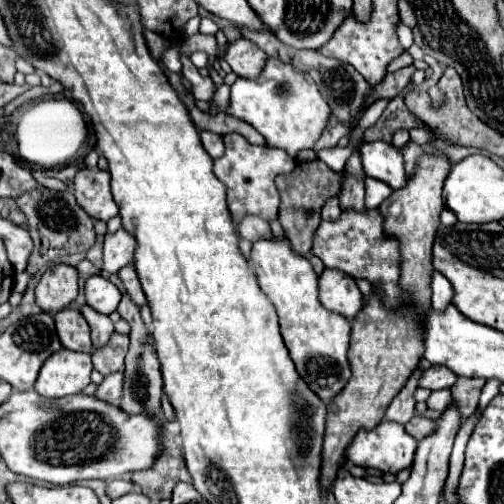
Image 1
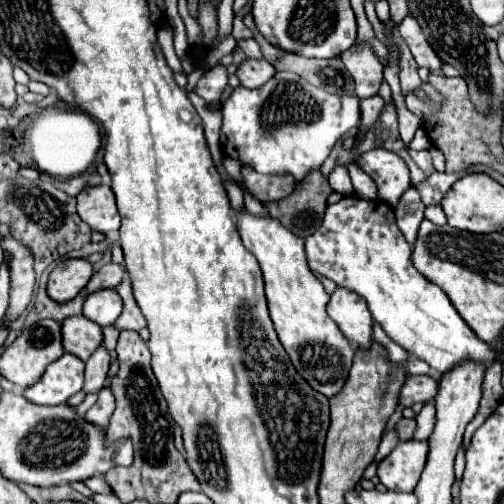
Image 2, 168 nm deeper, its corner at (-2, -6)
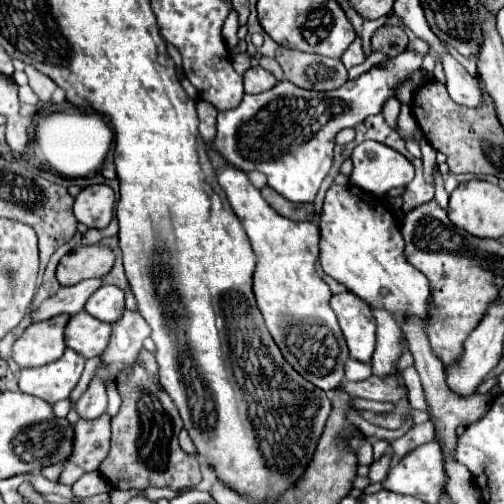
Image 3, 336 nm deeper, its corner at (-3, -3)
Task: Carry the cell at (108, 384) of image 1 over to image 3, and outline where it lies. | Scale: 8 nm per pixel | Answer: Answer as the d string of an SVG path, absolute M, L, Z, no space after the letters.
M104 412L94 420L78 420L74 424L76 442L70 464L64 464L60 482L74 484L82 474L98 468L110 450L110 416Z

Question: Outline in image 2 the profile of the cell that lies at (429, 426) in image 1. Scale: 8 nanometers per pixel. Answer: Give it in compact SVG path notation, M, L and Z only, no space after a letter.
M405 417L399 419L397 425L395 425L395 431L397 431L401 441L409 441L413 431L415 431L415 419L405 419Z

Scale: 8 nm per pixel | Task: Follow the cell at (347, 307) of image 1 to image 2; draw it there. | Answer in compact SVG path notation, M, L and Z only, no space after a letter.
M335 289L327 305L329 317L337 323L341 333L353 343L353 347L369 349L373 343L373 317L357 293L347 289Z

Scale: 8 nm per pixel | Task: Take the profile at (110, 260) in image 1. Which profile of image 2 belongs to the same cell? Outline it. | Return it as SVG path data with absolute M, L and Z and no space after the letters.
M109 263L91 277L91 281L81 291L81 297L87 297L87 295L91 295L93 291L99 291L99 289L115 289L121 283L123 277L125 277L125 267Z

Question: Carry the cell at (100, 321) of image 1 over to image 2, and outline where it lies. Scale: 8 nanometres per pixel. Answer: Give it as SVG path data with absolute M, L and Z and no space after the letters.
M101 345L87 361L85 367L85 387L83 391L89 393L99 393L103 389L103 381L107 377L109 371L109 353L105 351L105 347Z

